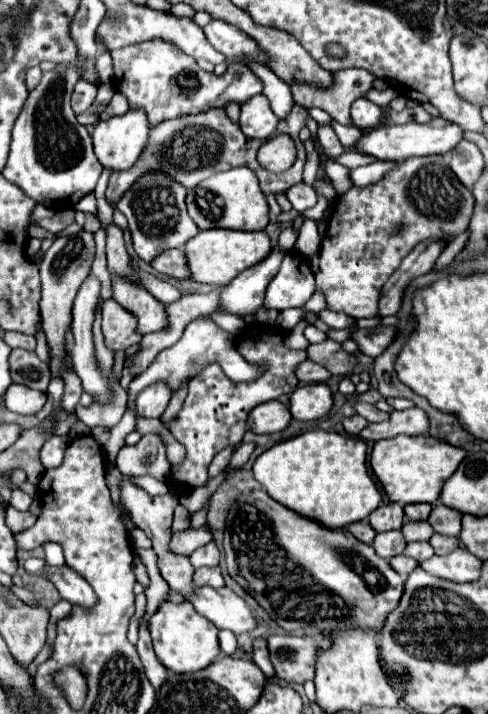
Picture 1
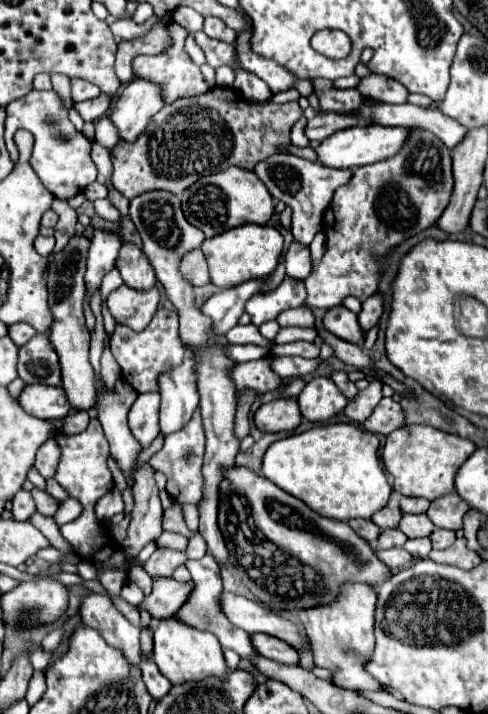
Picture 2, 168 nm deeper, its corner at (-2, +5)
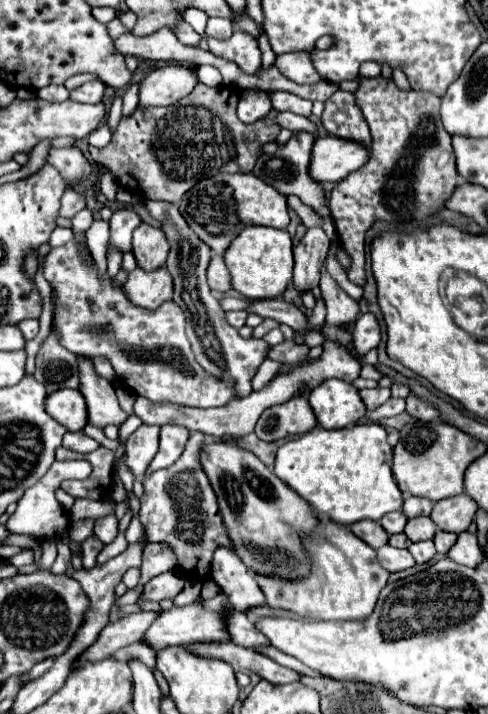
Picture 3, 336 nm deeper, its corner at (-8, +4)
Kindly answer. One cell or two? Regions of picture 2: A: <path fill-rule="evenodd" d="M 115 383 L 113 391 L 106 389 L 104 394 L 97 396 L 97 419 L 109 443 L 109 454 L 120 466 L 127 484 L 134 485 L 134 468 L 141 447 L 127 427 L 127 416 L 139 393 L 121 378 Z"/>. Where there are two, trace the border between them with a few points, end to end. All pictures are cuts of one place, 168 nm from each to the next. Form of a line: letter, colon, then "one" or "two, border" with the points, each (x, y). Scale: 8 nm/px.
A: one

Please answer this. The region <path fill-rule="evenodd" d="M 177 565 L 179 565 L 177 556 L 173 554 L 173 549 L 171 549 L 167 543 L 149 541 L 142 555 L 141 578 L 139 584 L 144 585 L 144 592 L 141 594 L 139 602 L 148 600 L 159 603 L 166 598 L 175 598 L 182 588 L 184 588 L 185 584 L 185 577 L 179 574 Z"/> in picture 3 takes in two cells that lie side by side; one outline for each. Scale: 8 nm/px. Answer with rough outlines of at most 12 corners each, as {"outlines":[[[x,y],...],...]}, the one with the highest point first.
{"outlines":[[[148,542],[142,555],[140,585],[177,571],[167,543]],[[178,571],[163,572],[144,585],[139,602],[173,599],[184,588]]]}

